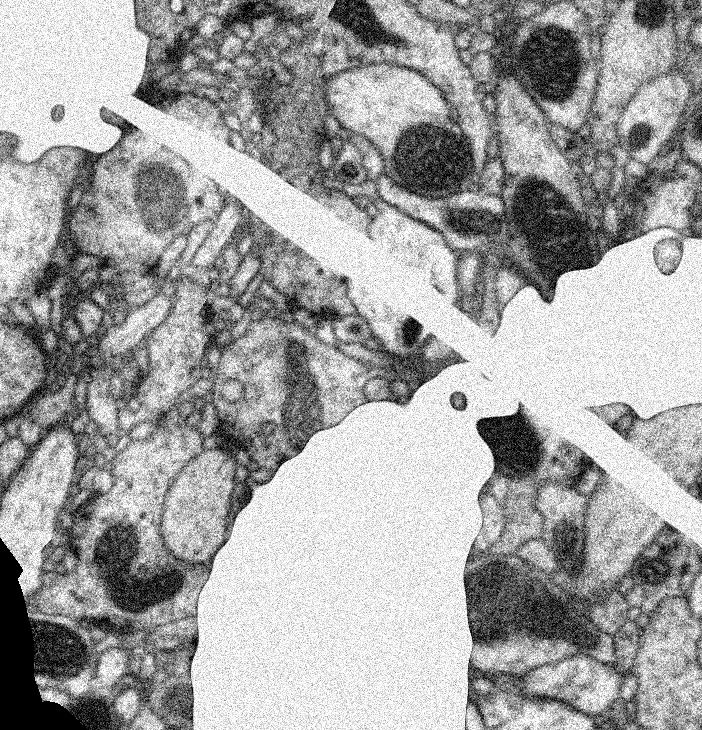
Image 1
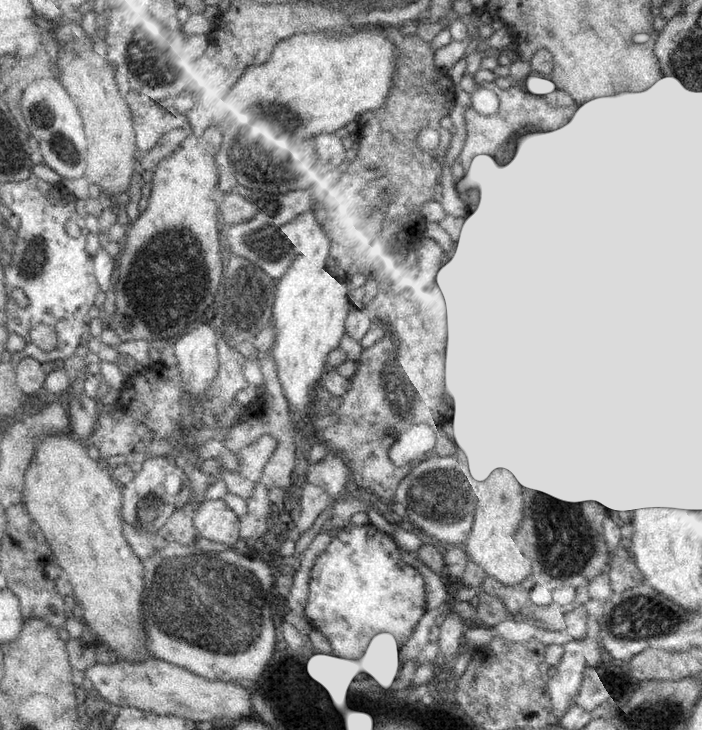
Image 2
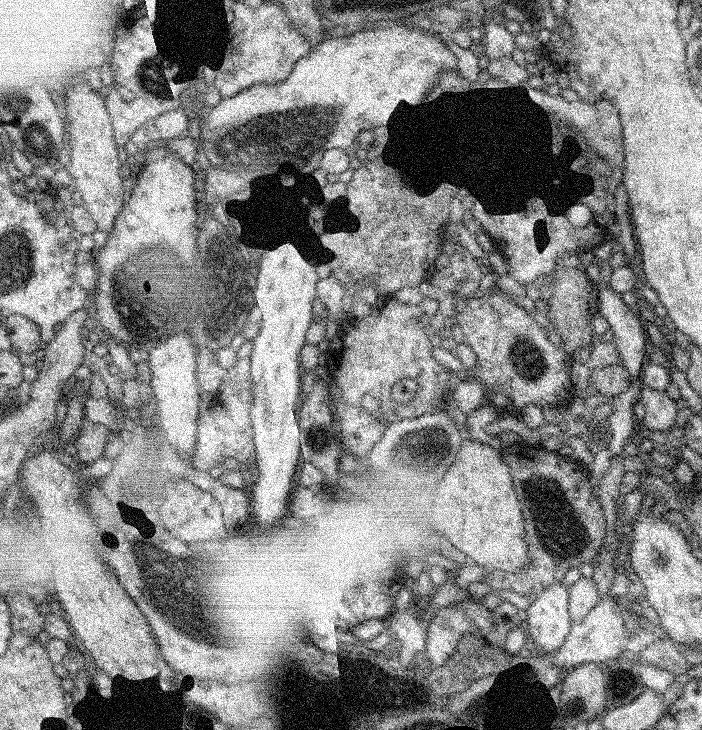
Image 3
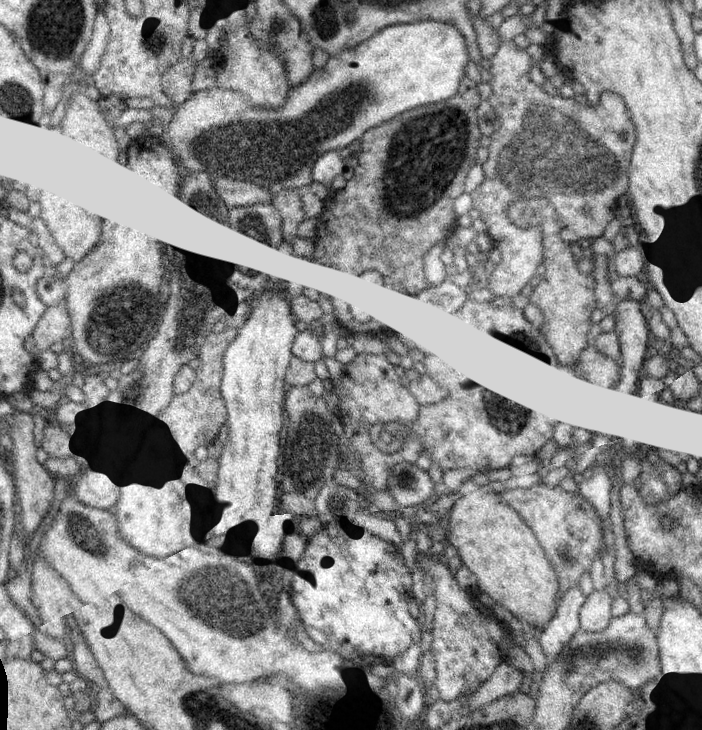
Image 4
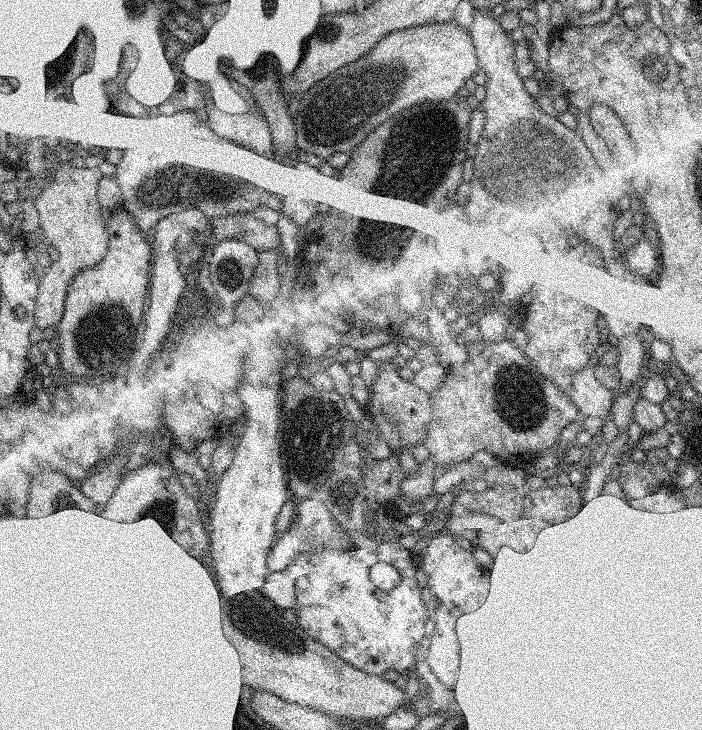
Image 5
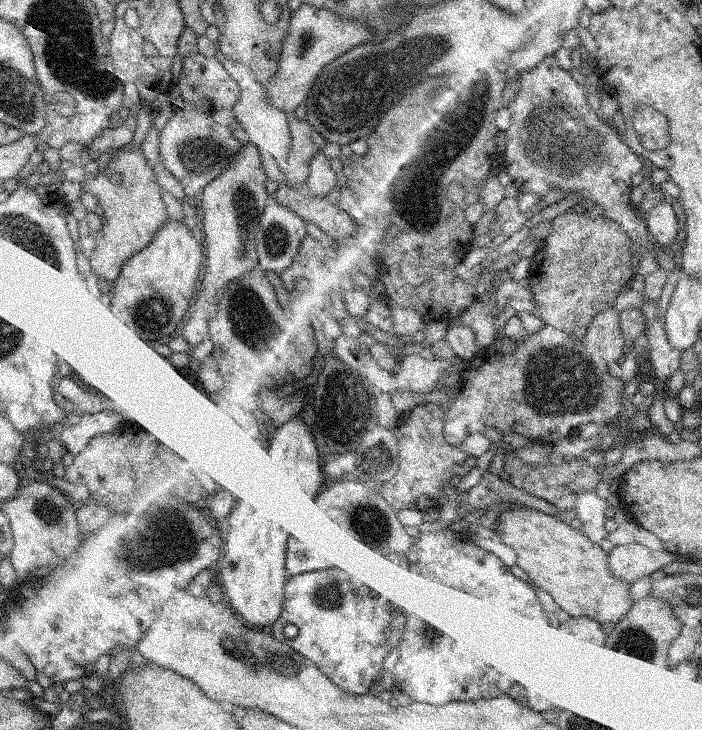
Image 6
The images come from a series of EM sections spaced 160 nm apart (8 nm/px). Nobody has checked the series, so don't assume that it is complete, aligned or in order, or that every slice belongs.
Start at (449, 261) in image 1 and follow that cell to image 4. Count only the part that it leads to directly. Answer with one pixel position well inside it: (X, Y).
(245, 496)

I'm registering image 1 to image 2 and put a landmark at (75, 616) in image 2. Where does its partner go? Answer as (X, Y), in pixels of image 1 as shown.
(632, 617)

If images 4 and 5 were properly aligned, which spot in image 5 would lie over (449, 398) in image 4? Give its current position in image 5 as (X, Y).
(461, 386)

